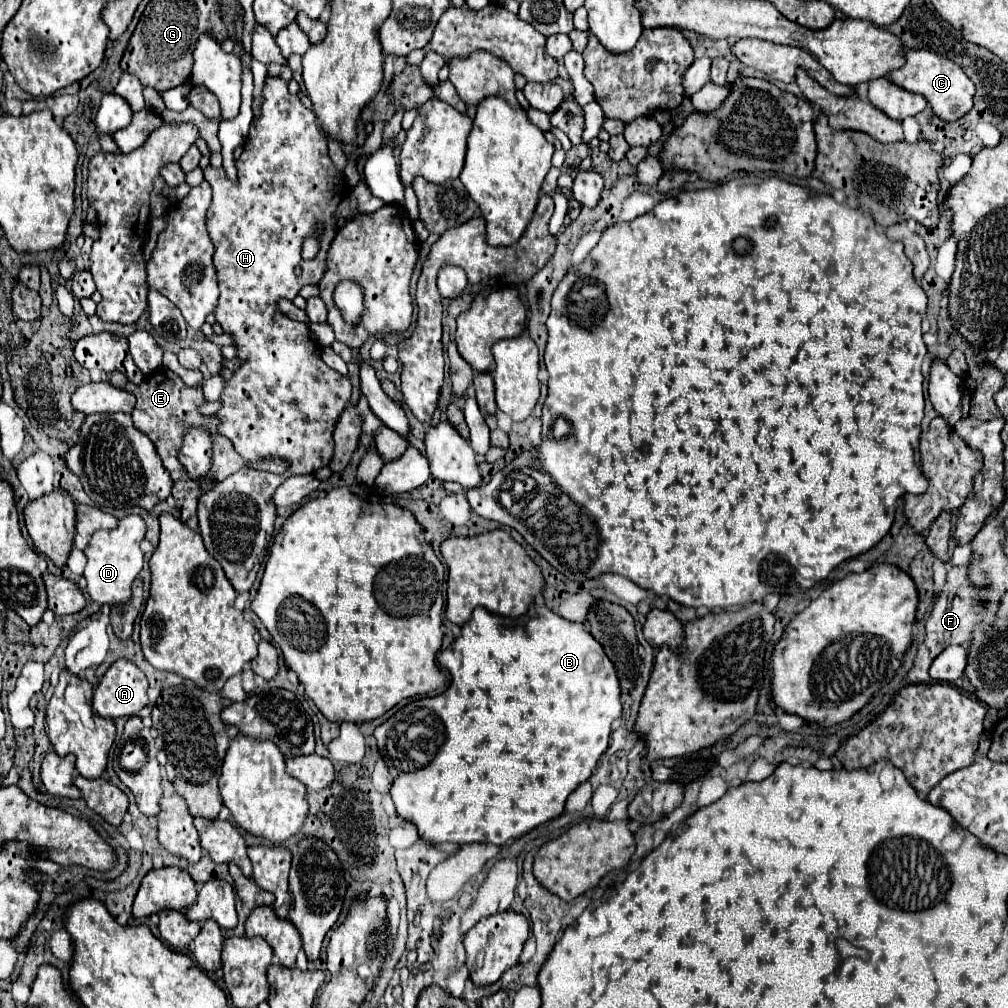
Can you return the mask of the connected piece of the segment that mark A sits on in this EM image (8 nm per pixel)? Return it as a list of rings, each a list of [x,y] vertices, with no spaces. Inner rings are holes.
[[[130,660],[114,662],[94,690],[92,710],[104,718],[136,716],[148,702],[148,680]]]

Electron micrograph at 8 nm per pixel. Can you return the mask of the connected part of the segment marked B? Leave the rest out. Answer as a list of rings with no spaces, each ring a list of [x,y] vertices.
[[[532,604],[527,614],[520,618],[504,618],[498,614],[488,612],[486,608],[478,606],[472,612],[472,618],[462,626],[462,634],[452,642],[452,646],[444,652],[440,652],[438,662],[450,670],[452,684],[448,690],[434,698],[420,698],[412,700],[406,706],[402,706],[390,720],[380,724],[374,732],[378,740],[380,756],[384,758],[390,774],[394,776],[392,784],[392,800],[396,804],[398,814],[404,820],[416,822],[418,834],[422,840],[428,840],[432,844],[440,842],[454,842],[454,844],[470,844],[470,842],[492,842],[496,846],[504,846],[510,838],[518,838],[538,824],[544,824],[564,812],[566,798],[570,792],[578,788],[578,784],[586,782],[590,774],[596,768],[598,758],[608,748],[612,722],[620,716],[622,704],[620,704],[620,682],[614,670],[614,664],[604,654],[602,646],[594,640],[590,630],[584,624],[574,624],[570,620],[564,620],[562,616],[554,614],[546,606]]]

